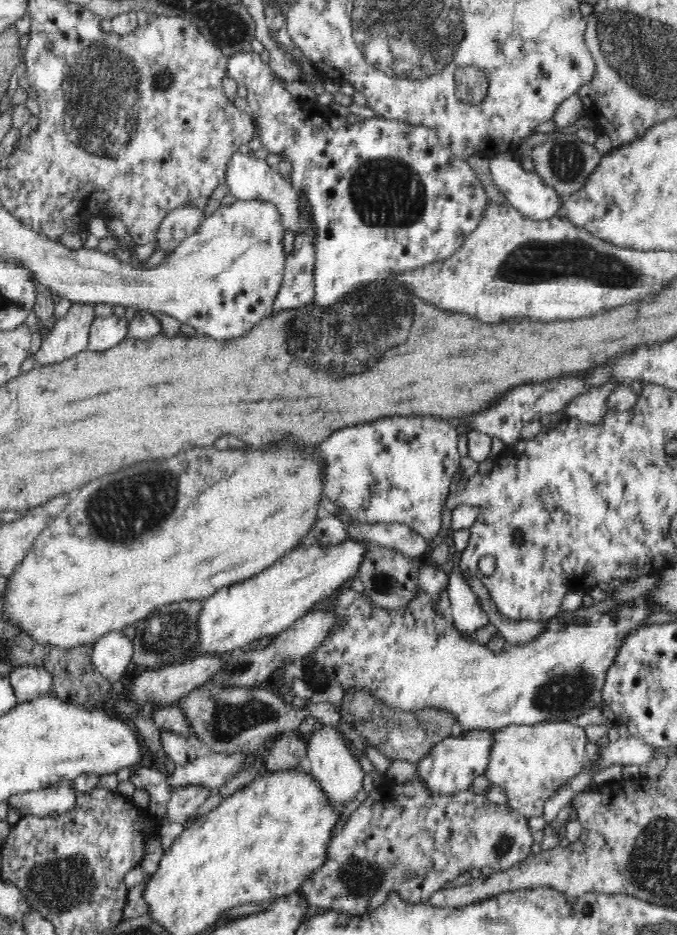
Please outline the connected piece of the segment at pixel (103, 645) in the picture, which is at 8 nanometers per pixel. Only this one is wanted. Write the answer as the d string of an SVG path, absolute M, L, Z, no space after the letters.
M122 631L103 634L91 650L91 663L104 679L115 683L134 667L133 644Z

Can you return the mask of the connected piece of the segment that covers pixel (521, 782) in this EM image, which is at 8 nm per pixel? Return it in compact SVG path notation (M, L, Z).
M548 720L532 725L510 725L494 733L491 753L487 769L483 776L491 785L498 785L507 797L506 805L516 810L528 820L544 815L544 802L555 795L564 784L578 775L584 766L584 754L586 754L586 732L571 721Z

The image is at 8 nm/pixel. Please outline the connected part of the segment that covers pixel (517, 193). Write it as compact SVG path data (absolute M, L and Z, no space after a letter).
M494 156L489 162L494 184L502 192L504 200L522 215L534 220L548 220L562 211L562 197L559 193L544 183L538 173L522 169L518 159L513 156Z

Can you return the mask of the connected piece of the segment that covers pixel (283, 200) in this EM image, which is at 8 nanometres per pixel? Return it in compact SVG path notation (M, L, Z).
M236 151L230 157L225 171L229 192L236 197L236 200L270 201L279 209L280 223L283 224L284 230L289 232L289 236L296 237L298 233L308 233L311 230L315 232L315 240L317 240L317 226L313 215L311 218L305 218L305 215L301 214L301 199L298 198L298 190L290 184L288 178L282 177L276 168L271 168L264 159L255 158L252 153L241 154Z

